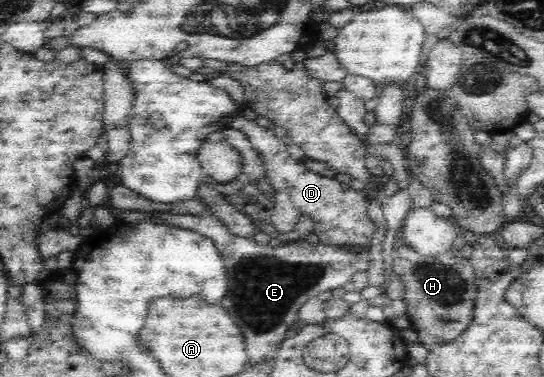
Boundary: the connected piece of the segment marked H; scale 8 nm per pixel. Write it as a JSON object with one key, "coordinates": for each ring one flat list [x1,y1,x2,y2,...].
{"coordinates":[[398,246,392,251,393,272,404,283,402,300,407,306,411,328,420,339,419,344,432,350,453,342,468,328,474,314,475,285,474,267,460,249,450,249,436,256,424,256,413,248]]}

